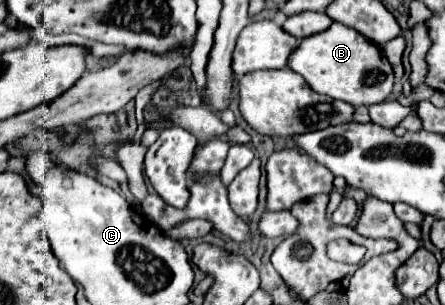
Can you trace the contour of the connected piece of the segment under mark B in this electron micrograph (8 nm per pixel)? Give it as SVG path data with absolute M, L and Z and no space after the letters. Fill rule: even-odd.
M332 22L326 32L302 40L288 64L294 72L304 76L312 90L344 100L352 106L380 104L390 98L394 86L394 70L390 68L386 56L382 56L380 46L340 22Z

